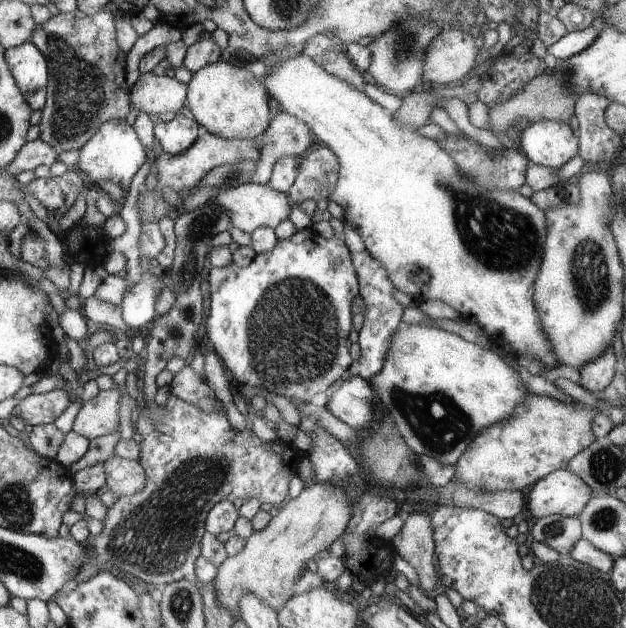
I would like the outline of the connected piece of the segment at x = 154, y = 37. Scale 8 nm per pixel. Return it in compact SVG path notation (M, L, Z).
M165 21L164 28L159 28L156 25L155 29L150 29L148 33L144 33L138 37L138 41L134 43L134 47L130 49L130 85L135 85L140 75L138 65L142 57L152 51L152 49L167 45L171 42L176 42L181 39L181 33L174 25L168 25Z

